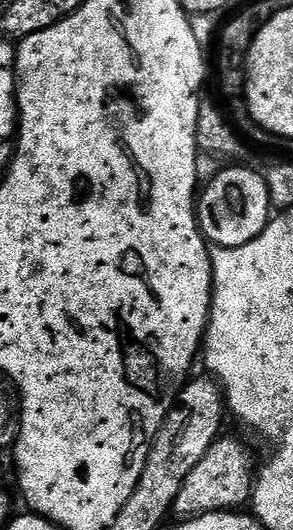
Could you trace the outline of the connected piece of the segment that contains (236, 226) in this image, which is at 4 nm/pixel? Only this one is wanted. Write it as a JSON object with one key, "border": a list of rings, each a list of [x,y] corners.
{"border":[[[223,167],[215,174],[212,181],[206,182],[204,191],[197,201],[199,227],[204,237],[212,246],[228,249],[241,247],[265,231],[268,221],[273,216],[267,183],[262,172],[254,173],[251,169]]]}

